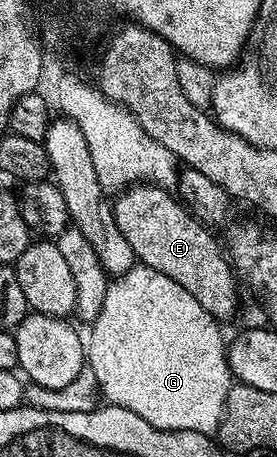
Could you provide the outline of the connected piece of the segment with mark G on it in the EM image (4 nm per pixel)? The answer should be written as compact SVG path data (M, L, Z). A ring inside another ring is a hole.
M135 263L127 273L109 282L104 307L100 307L100 315L88 331L88 367L96 371L101 396L109 404L136 411L140 419L157 429L214 435L232 384L228 345L225 340L222 342L222 329L180 283L152 267Z

